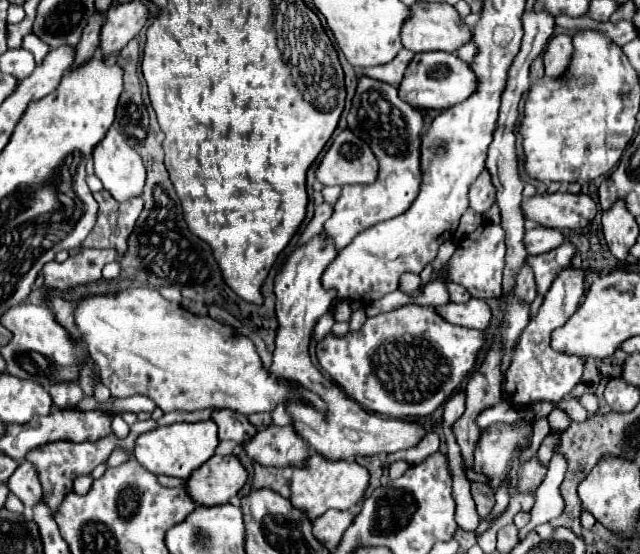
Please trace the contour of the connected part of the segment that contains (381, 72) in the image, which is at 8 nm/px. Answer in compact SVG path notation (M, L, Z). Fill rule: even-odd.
M402 49L402 51L400 51L390 63L386 63L386 65L360 69L360 71L358 71L358 77L372 77L372 79L376 79L376 81L384 81L384 83L390 83L390 85L398 87L402 75L404 75L404 69L406 69L406 65L410 63L412 55L414 55L412 51Z

